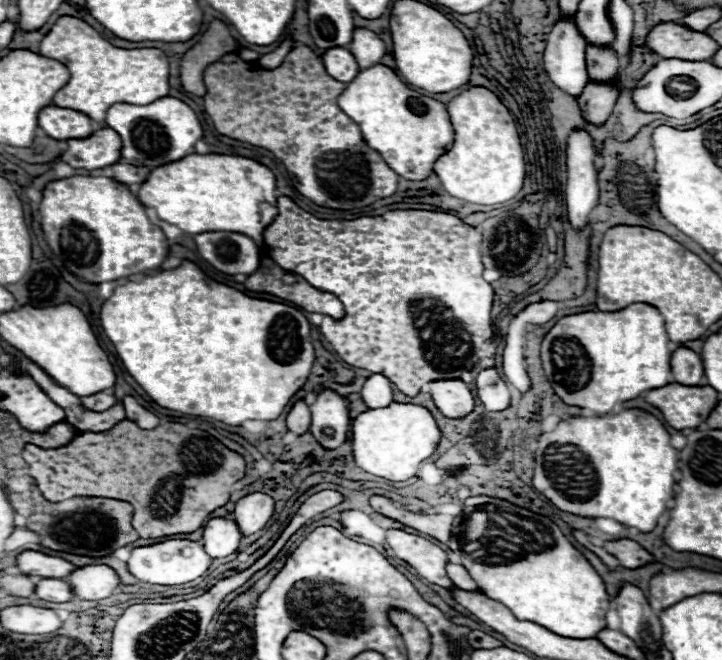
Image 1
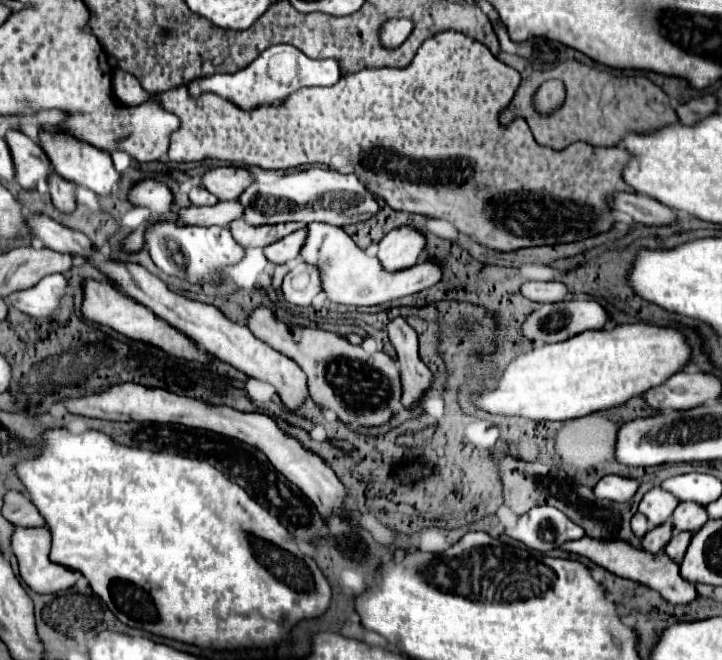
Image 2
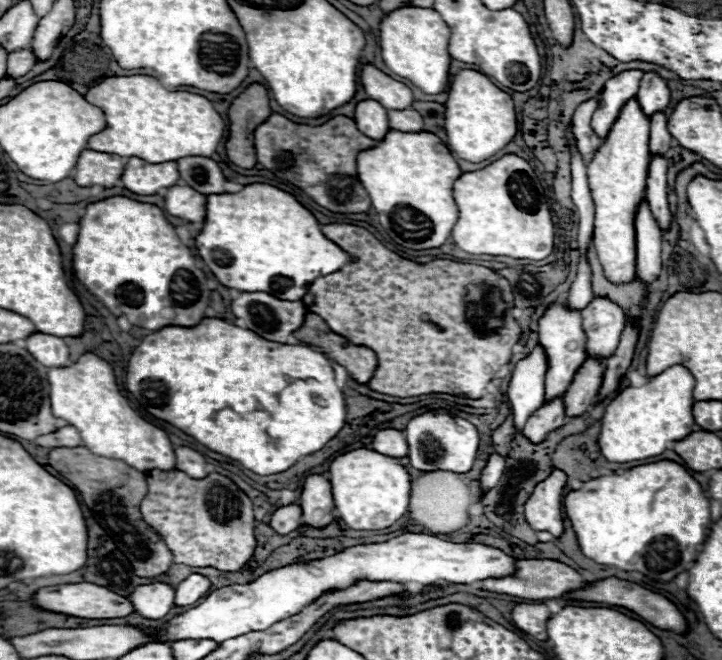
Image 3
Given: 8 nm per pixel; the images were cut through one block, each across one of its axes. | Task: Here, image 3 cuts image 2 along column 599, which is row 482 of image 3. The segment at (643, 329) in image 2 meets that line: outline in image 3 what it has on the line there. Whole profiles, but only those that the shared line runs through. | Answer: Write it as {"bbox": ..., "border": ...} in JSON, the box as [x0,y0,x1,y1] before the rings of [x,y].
{"bbox":[330,448,410,530],"border":[[[358,448],[338,456],[330,464],[330,484],[340,518],[354,530],[382,530],[392,526],[408,510],[410,474],[396,462],[368,448]]]}

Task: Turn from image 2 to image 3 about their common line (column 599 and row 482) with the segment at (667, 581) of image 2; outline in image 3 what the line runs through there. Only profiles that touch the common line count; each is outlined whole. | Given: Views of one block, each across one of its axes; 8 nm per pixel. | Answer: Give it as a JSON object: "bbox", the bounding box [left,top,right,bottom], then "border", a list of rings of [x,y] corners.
{"bbox":[526,470,566,538],"border":[[[552,470],[550,476],[534,488],[526,500],[526,520],[534,530],[550,532],[560,538],[564,534],[562,520],[562,488],[566,484],[566,474],[562,470]]]}

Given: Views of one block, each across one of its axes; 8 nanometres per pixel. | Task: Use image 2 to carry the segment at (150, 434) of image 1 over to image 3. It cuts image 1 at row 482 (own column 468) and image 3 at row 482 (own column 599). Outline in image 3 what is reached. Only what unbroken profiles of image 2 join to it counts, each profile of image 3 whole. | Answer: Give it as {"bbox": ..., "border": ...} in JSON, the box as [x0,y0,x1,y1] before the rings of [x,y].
{"bbox":[140,470,256,572],"border":[[[150,470],[146,472],[148,494],[140,504],[142,520],[152,526],[170,548],[176,564],[186,566],[212,566],[222,572],[236,572],[240,570],[254,554],[256,538],[254,538],[254,506],[252,500],[226,476],[212,472],[202,480],[190,478],[180,470]]]}

